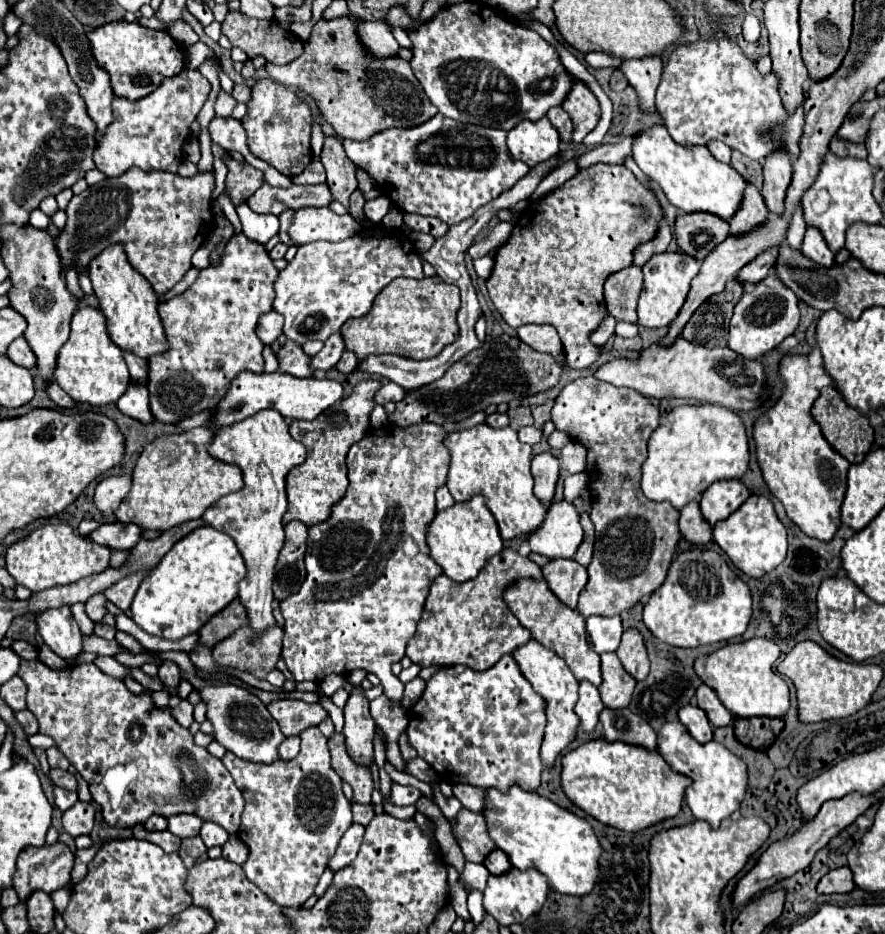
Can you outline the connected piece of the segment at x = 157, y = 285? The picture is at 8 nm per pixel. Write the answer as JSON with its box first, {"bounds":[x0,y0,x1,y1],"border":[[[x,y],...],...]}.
{"bounds":[56,167,214,295],"border":[[[136,167],[114,179],[90,185],[68,203],[66,225],[56,237],[64,275],[70,267],[74,267],[78,275],[86,273],[96,255],[106,247],[120,243],[128,263],[150,281],[156,295],[164,295],[186,275],[192,255],[212,231],[212,189],[214,173],[184,179],[176,177],[176,173],[140,171]]]}

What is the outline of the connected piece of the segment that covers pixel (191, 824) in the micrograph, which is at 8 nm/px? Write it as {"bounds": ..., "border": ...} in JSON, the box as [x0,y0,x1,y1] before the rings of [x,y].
{"bounds":[168,815,202,839],"border":[[[174,815],[168,819],[168,831],[180,839],[196,837],[200,833],[202,819],[196,815]]]}

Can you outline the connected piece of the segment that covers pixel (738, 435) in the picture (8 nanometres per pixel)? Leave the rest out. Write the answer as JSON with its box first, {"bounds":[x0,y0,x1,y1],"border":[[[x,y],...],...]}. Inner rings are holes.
{"bounds":[642,403,748,545],"border":[[[706,403],[680,405],[668,413],[668,421],[660,425],[650,437],[648,459],[642,465],[642,491],[652,501],[668,501],[676,509],[682,509],[682,537],[688,539],[692,545],[706,545],[712,539],[712,527],[702,517],[698,497],[714,481],[740,479],[748,469],[748,461],[748,435],[738,413],[720,405]]]}

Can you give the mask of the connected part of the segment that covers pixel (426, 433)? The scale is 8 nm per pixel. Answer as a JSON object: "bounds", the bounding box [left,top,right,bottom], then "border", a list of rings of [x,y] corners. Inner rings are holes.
{"bounds":[280,423,450,703],"border":[[[420,423],[420,425],[412,425],[412,427],[396,427],[396,425],[390,425],[388,429],[372,429],[362,441],[354,443],[348,451],[348,459],[346,459],[346,465],[348,465],[348,479],[350,479],[350,485],[346,489],[346,495],[340,499],[340,503],[334,505],[332,509],[332,515],[324,521],[324,523],[318,523],[314,527],[310,527],[308,531],[308,551],[306,551],[306,569],[308,569],[308,577],[306,581],[302,583],[300,591],[284,601],[280,601],[280,611],[286,619],[286,625],[284,625],[284,649],[282,649],[282,657],[288,665],[288,671],[292,673],[292,677],[296,681],[322,681],[326,675],[348,675],[350,671],[354,669],[364,669],[366,673],[374,673],[382,687],[384,687],[384,695],[394,701],[394,703],[400,703],[402,699],[402,693],[404,693],[404,685],[398,681],[396,675],[392,675],[392,663],[398,663],[402,661],[404,657],[404,651],[406,651],[406,643],[408,639],[416,633],[416,625],[420,621],[420,615],[422,615],[422,609],[424,609],[424,603],[426,603],[426,597],[428,597],[428,589],[432,585],[432,581],[442,575],[442,569],[432,563],[432,559],[428,557],[428,545],[426,545],[426,525],[432,521],[432,517],[436,515],[436,489],[442,487],[446,483],[446,475],[448,475],[448,463],[450,463],[450,453],[448,449],[444,447],[444,439],[446,439],[446,431],[444,427],[436,425],[436,423]],[[406,537],[412,537],[418,547],[420,547],[420,553],[416,557],[406,557],[404,551],[402,551],[402,545],[406,541]]]}

